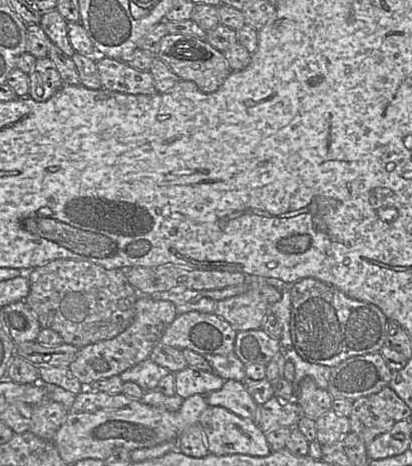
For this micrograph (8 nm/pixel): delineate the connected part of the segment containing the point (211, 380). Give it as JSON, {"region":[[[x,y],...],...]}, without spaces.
{"region":[[[187,366],[174,373],[176,395],[185,399],[194,394],[206,395],[222,388],[225,380],[217,374]]]}

